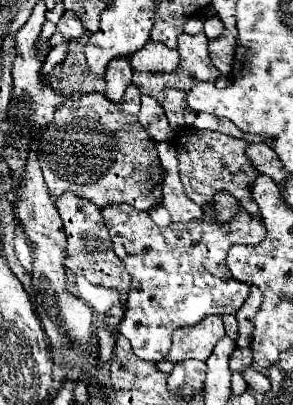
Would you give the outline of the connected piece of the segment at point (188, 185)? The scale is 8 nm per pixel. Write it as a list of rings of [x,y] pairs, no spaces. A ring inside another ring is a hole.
[[[184,128],[184,130],[178,130],[170,142],[172,142],[172,146],[176,146],[182,186],[186,190],[186,196],[192,202],[196,202],[198,206],[206,206],[212,202],[212,196],[216,192],[226,190],[242,202],[242,208],[248,214],[254,214],[260,218],[260,210],[258,210],[256,202],[252,200],[248,190],[244,190],[244,186],[248,186],[248,182],[252,182],[252,178],[256,178],[258,172],[252,170],[252,166],[248,164],[248,160],[244,156],[248,143],[243,138],[224,136],[224,134],[212,132],[212,130]]]

